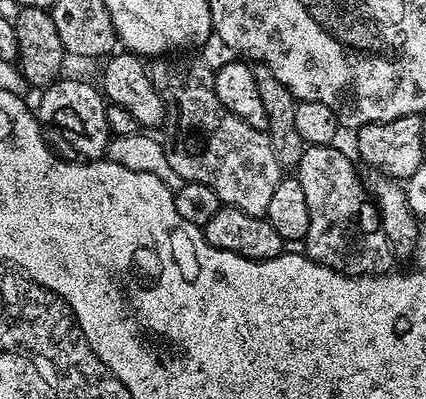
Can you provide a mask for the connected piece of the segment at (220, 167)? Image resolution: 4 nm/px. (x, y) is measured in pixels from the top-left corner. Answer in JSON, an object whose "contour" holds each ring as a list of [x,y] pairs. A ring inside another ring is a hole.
{"contour":[[[179,54],[176,60],[171,60],[163,69],[160,70],[159,76],[157,72],[157,84],[164,93],[169,94],[175,99],[175,108],[173,104],[173,120],[175,116],[175,141],[169,144],[169,151],[167,157],[169,158],[169,166],[173,166],[173,170],[177,170],[177,174],[185,182],[192,184],[204,184],[209,186],[217,194],[220,205],[228,208],[236,208],[237,210],[245,210],[245,214],[253,214],[254,216],[266,217],[269,210],[269,201],[273,198],[273,190],[277,190],[279,181],[281,179],[281,169],[277,162],[277,154],[275,147],[271,144],[271,137],[267,135],[266,131],[262,128],[254,128],[249,126],[249,122],[245,122],[241,118],[237,118],[237,114],[233,114],[221,102],[221,98],[217,98],[215,93],[215,73],[212,65],[207,65],[203,60],[194,60],[191,54]]]}

